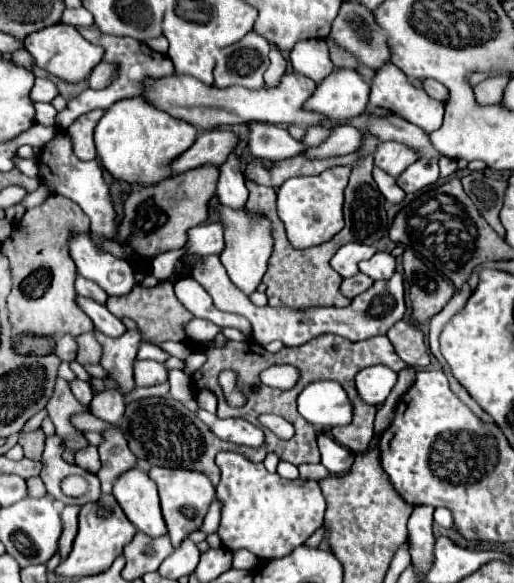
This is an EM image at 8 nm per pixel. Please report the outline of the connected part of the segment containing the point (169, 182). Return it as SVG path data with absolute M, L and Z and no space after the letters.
M202 165L178 173L154 187L134 191L124 203L124 219L120 223L118 239L130 243L138 255L152 261L158 253L182 249L188 241L188 229L204 223L210 213L210 199L216 195L220 169L216 165Z

